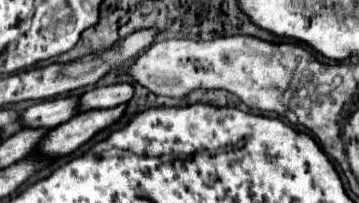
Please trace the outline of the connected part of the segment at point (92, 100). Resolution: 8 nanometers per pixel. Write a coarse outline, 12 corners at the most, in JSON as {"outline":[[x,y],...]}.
{"outline":[[132,82],[98,86],[80,98],[80,112],[126,104]]}

